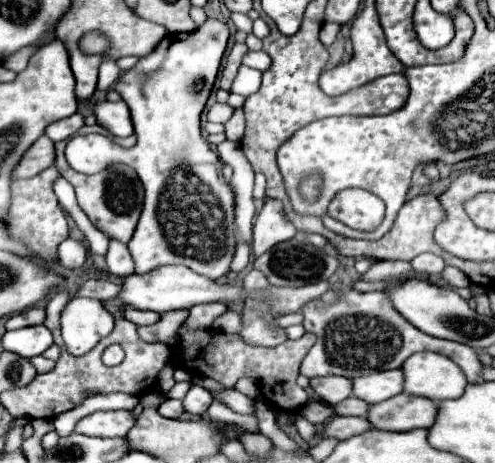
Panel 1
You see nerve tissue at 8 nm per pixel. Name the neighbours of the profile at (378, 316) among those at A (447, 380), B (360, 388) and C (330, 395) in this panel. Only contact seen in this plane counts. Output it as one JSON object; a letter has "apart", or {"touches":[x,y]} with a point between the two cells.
{"A":{"touches":[439,354]},"B":{"touches":[375,371]},"C":{"touches":[331,375]}}

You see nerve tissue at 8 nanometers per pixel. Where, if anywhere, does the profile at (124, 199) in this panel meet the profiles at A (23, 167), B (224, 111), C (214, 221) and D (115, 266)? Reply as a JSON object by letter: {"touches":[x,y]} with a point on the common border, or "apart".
{"A":{"touches":[54,154]},"B":"apart","C":{"touches":[103,169]},"D":{"touches":[118,240]}}

